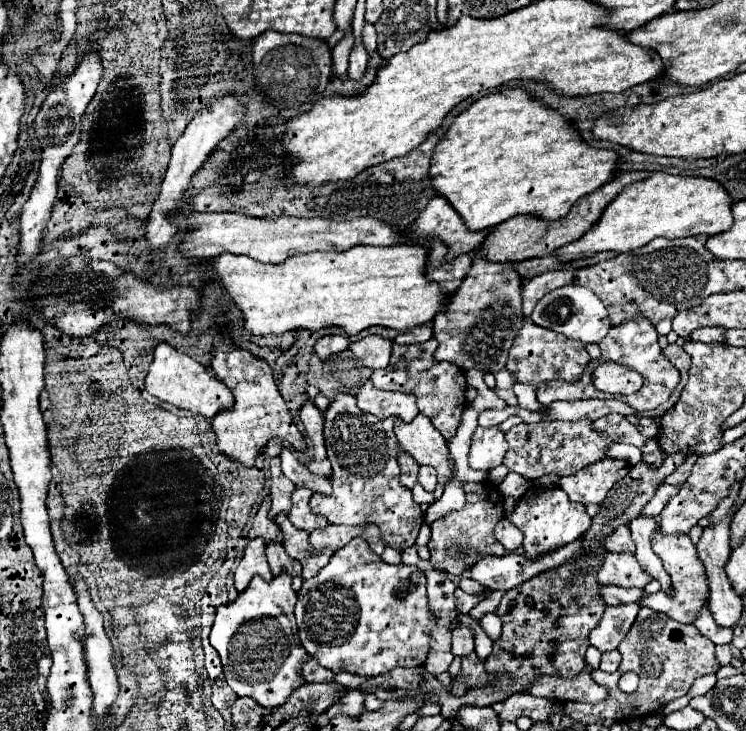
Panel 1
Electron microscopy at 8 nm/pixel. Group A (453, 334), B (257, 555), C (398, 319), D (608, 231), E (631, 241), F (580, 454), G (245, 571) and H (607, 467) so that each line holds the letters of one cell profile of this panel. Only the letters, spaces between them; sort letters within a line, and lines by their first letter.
A
B G
C
D E
F
H

